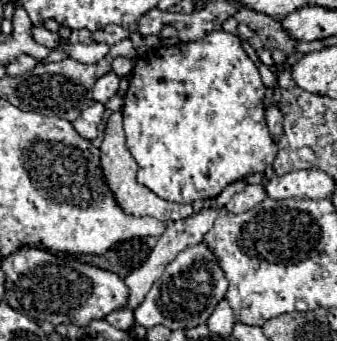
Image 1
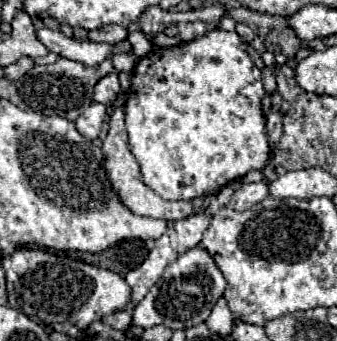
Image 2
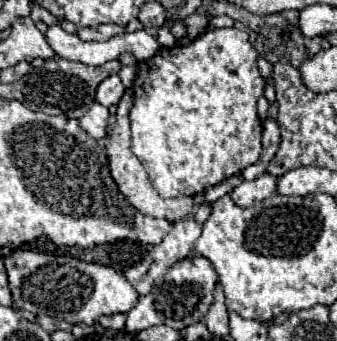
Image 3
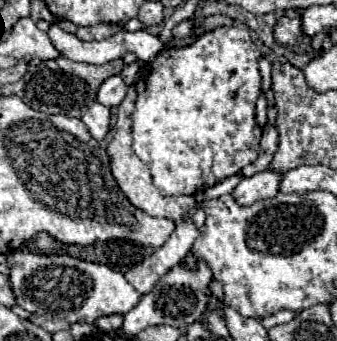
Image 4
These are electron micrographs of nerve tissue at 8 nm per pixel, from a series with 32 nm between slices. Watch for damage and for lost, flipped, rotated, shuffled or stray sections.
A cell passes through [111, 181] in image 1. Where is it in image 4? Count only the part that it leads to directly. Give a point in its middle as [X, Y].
[135, 179]

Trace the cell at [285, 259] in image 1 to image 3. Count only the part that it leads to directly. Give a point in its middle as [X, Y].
[285, 255]

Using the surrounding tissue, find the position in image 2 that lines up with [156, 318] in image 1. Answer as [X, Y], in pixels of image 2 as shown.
[156, 318]

